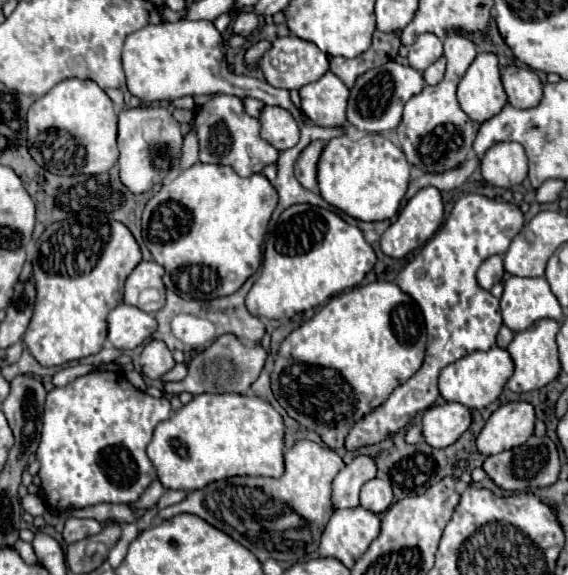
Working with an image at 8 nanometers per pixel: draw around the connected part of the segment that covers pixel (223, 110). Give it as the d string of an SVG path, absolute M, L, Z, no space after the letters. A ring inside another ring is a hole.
M214 94L208 102L204 102L198 108L198 114L194 116L194 126L198 132L198 158L200 162L210 164L226 164L236 170L238 176L250 176L254 170L254 164L250 160L250 148L252 156L260 162L276 162L276 150L266 144L260 138L260 120L246 114L242 98L228 96L228 94Z

